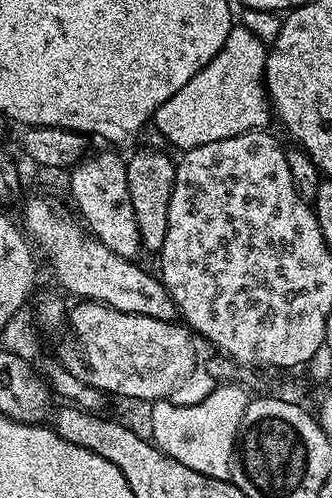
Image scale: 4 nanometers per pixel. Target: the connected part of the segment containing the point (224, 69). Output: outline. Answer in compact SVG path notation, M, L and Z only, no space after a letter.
M235 25L231 29L228 40L224 40L224 48L180 88L154 113L152 126L166 142L170 141L178 149L185 152L192 148L200 148L200 144L212 144L212 140L228 140L228 136L240 136L249 130L260 130L269 127L272 122L272 103L266 93L266 55L268 46L261 42L256 35L244 27Z

